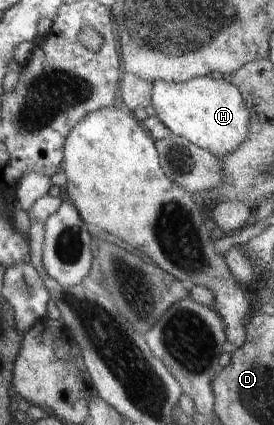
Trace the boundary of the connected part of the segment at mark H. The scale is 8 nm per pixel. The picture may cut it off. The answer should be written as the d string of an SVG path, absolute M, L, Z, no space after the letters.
M196 77L183 83L156 79L151 85L151 105L160 122L174 135L209 150L219 159L232 154L248 136L249 110L237 86L223 79Z

